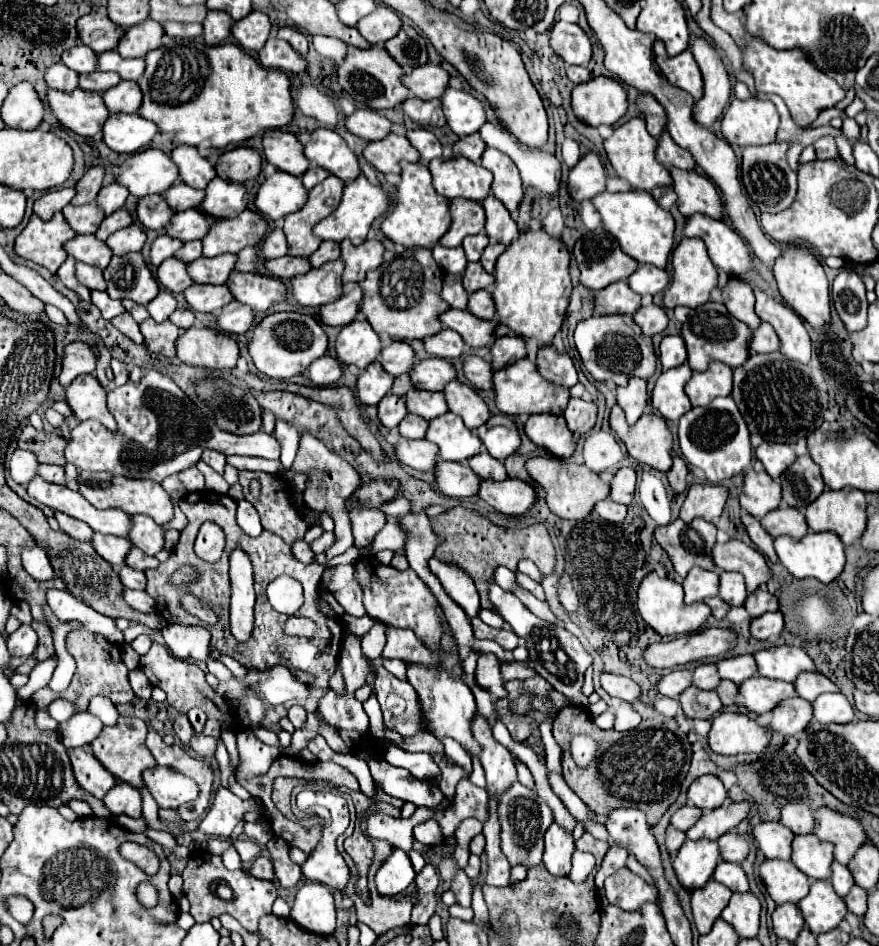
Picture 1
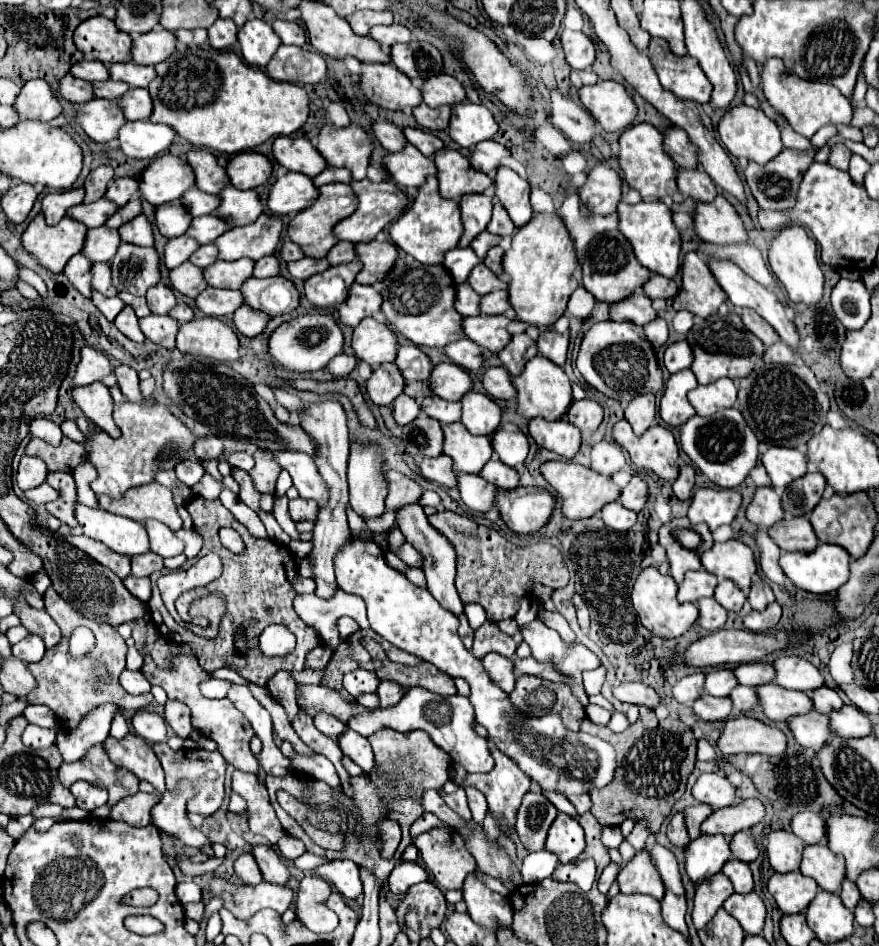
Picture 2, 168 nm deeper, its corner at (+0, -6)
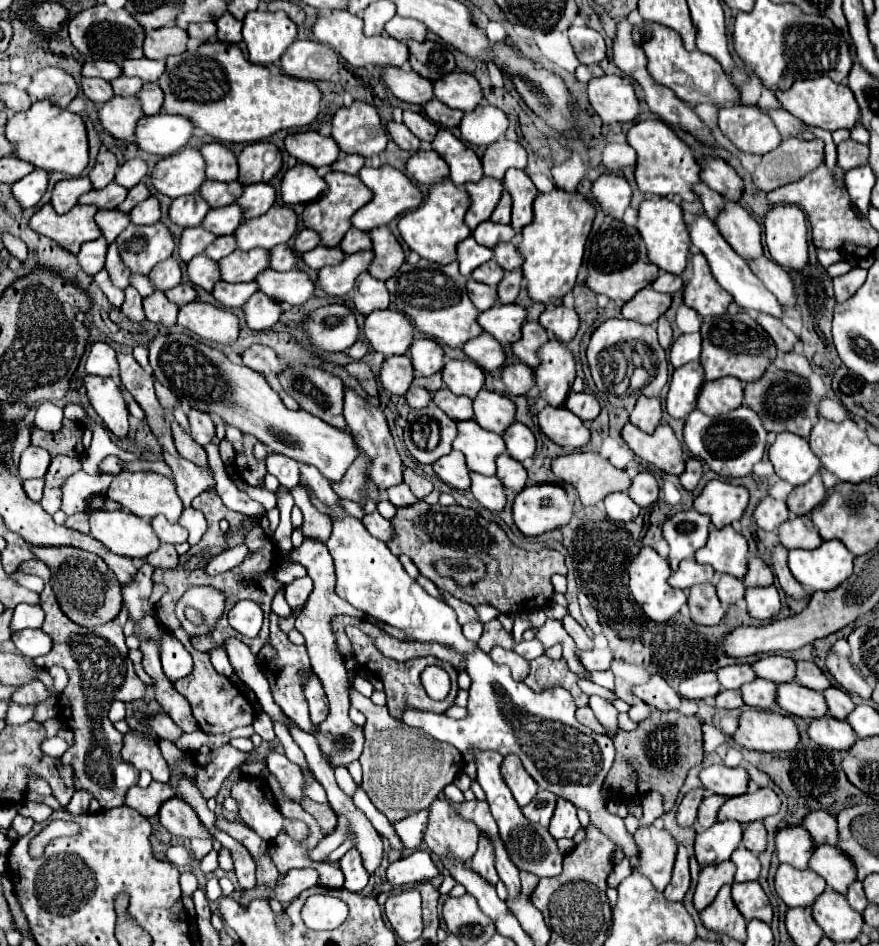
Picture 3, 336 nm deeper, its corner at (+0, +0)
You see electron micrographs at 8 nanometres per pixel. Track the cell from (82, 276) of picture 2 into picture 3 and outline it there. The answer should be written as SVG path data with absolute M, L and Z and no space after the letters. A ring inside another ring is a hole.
M102 236L98 240L82 244L82 248L78 252L78 264L80 264L80 268L86 274L90 274L90 276L94 276L96 272L100 272L104 268L106 248L108 248L108 244L106 244L106 240Z

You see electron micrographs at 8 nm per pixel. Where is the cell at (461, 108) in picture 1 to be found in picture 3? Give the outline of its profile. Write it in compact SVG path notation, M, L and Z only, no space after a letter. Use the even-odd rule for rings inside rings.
M492 104L476 106L472 112L464 112L460 120L460 134L466 142L476 146L488 146L500 138L508 128L508 118Z

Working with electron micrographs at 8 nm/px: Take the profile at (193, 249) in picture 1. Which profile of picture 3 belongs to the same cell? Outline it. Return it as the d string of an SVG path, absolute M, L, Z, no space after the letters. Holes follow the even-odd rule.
M218 236L206 250L204 254L208 258L214 258L214 260L222 260L224 256L228 256L230 252L236 250L236 240L232 236Z

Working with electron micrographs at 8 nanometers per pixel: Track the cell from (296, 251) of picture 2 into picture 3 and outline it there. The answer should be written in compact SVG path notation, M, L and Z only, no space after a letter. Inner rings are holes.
M306 228L302 232L298 232L296 238L294 238L294 250L300 252L300 254L316 248L318 244L320 244L320 238L312 230L306 230Z

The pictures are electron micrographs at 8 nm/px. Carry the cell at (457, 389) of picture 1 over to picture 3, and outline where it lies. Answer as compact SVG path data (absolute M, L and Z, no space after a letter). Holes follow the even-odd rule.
M482 388L480 394L476 394L476 398L472 400L472 404L474 404L474 420L484 430L502 434L514 422L516 414L514 402L498 392Z

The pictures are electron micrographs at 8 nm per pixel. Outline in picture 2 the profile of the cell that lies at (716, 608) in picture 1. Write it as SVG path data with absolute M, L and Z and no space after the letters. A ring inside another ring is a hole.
M702 598L698 600L698 624L710 632L724 628L726 622L726 610L714 600L714 598Z

